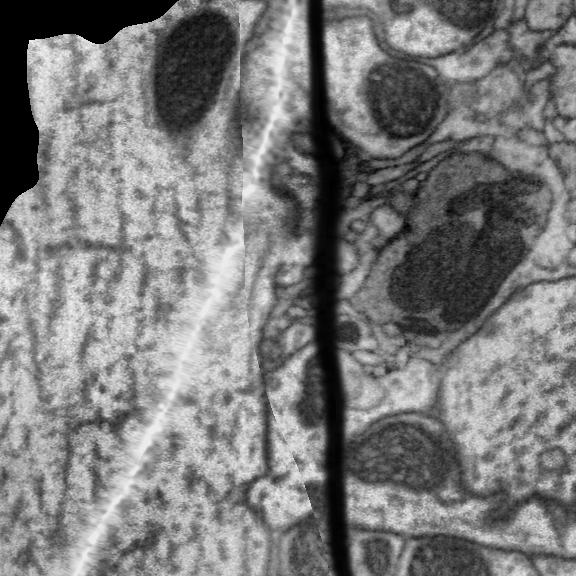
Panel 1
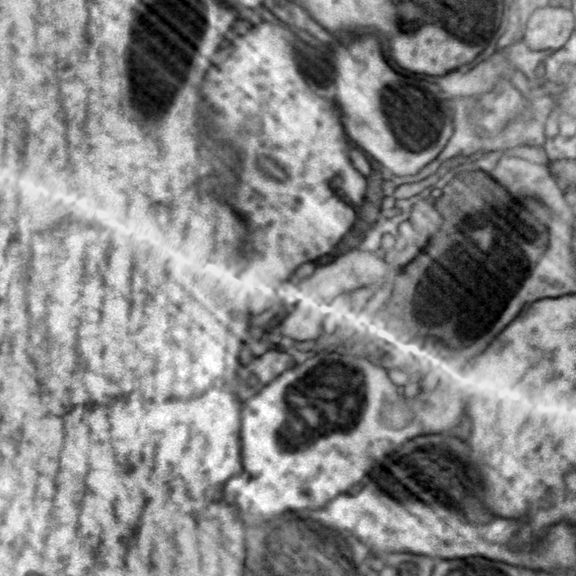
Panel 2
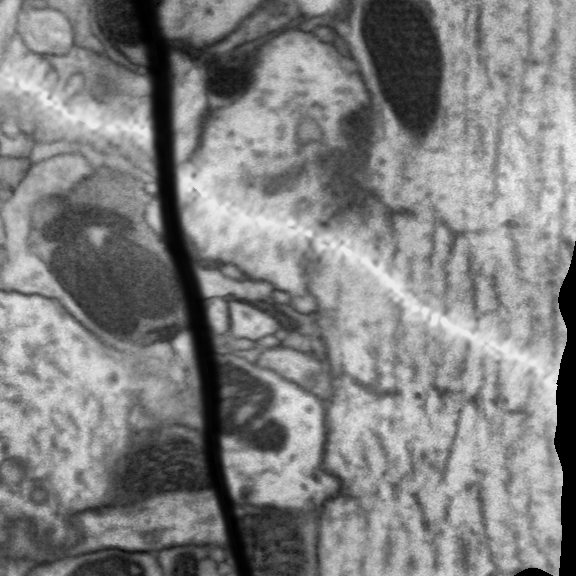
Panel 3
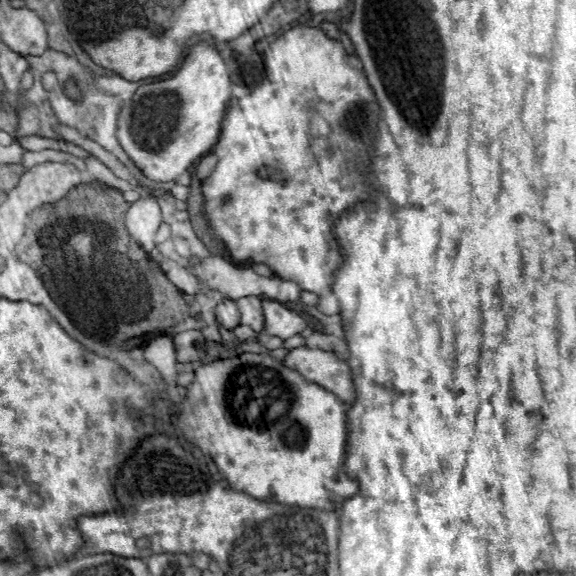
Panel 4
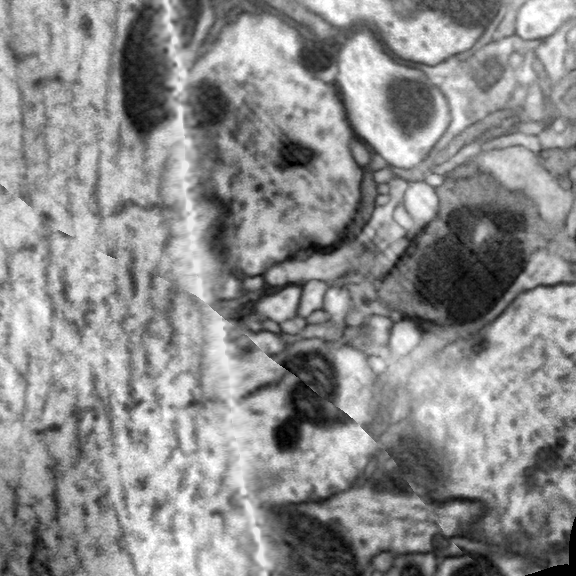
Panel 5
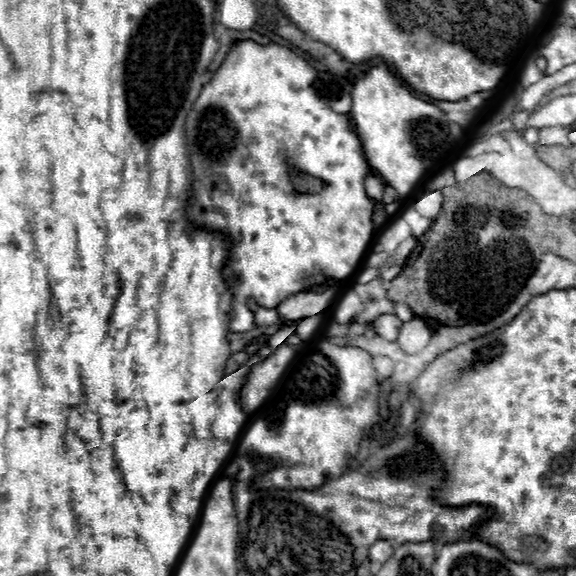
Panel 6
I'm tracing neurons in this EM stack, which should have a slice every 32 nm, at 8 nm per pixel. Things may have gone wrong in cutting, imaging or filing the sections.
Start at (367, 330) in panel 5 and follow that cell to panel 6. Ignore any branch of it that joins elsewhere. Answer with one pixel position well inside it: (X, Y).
(387, 327)

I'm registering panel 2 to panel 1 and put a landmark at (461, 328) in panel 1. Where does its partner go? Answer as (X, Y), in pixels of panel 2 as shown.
(473, 345)

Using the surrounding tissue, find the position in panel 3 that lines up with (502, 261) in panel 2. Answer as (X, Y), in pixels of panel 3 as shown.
(79, 258)

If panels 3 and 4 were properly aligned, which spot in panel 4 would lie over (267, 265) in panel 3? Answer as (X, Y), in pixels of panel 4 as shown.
(293, 265)

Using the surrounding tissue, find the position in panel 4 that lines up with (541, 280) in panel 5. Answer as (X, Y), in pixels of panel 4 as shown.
(23, 296)

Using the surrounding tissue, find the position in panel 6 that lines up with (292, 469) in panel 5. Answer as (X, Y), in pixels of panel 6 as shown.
(284, 454)

